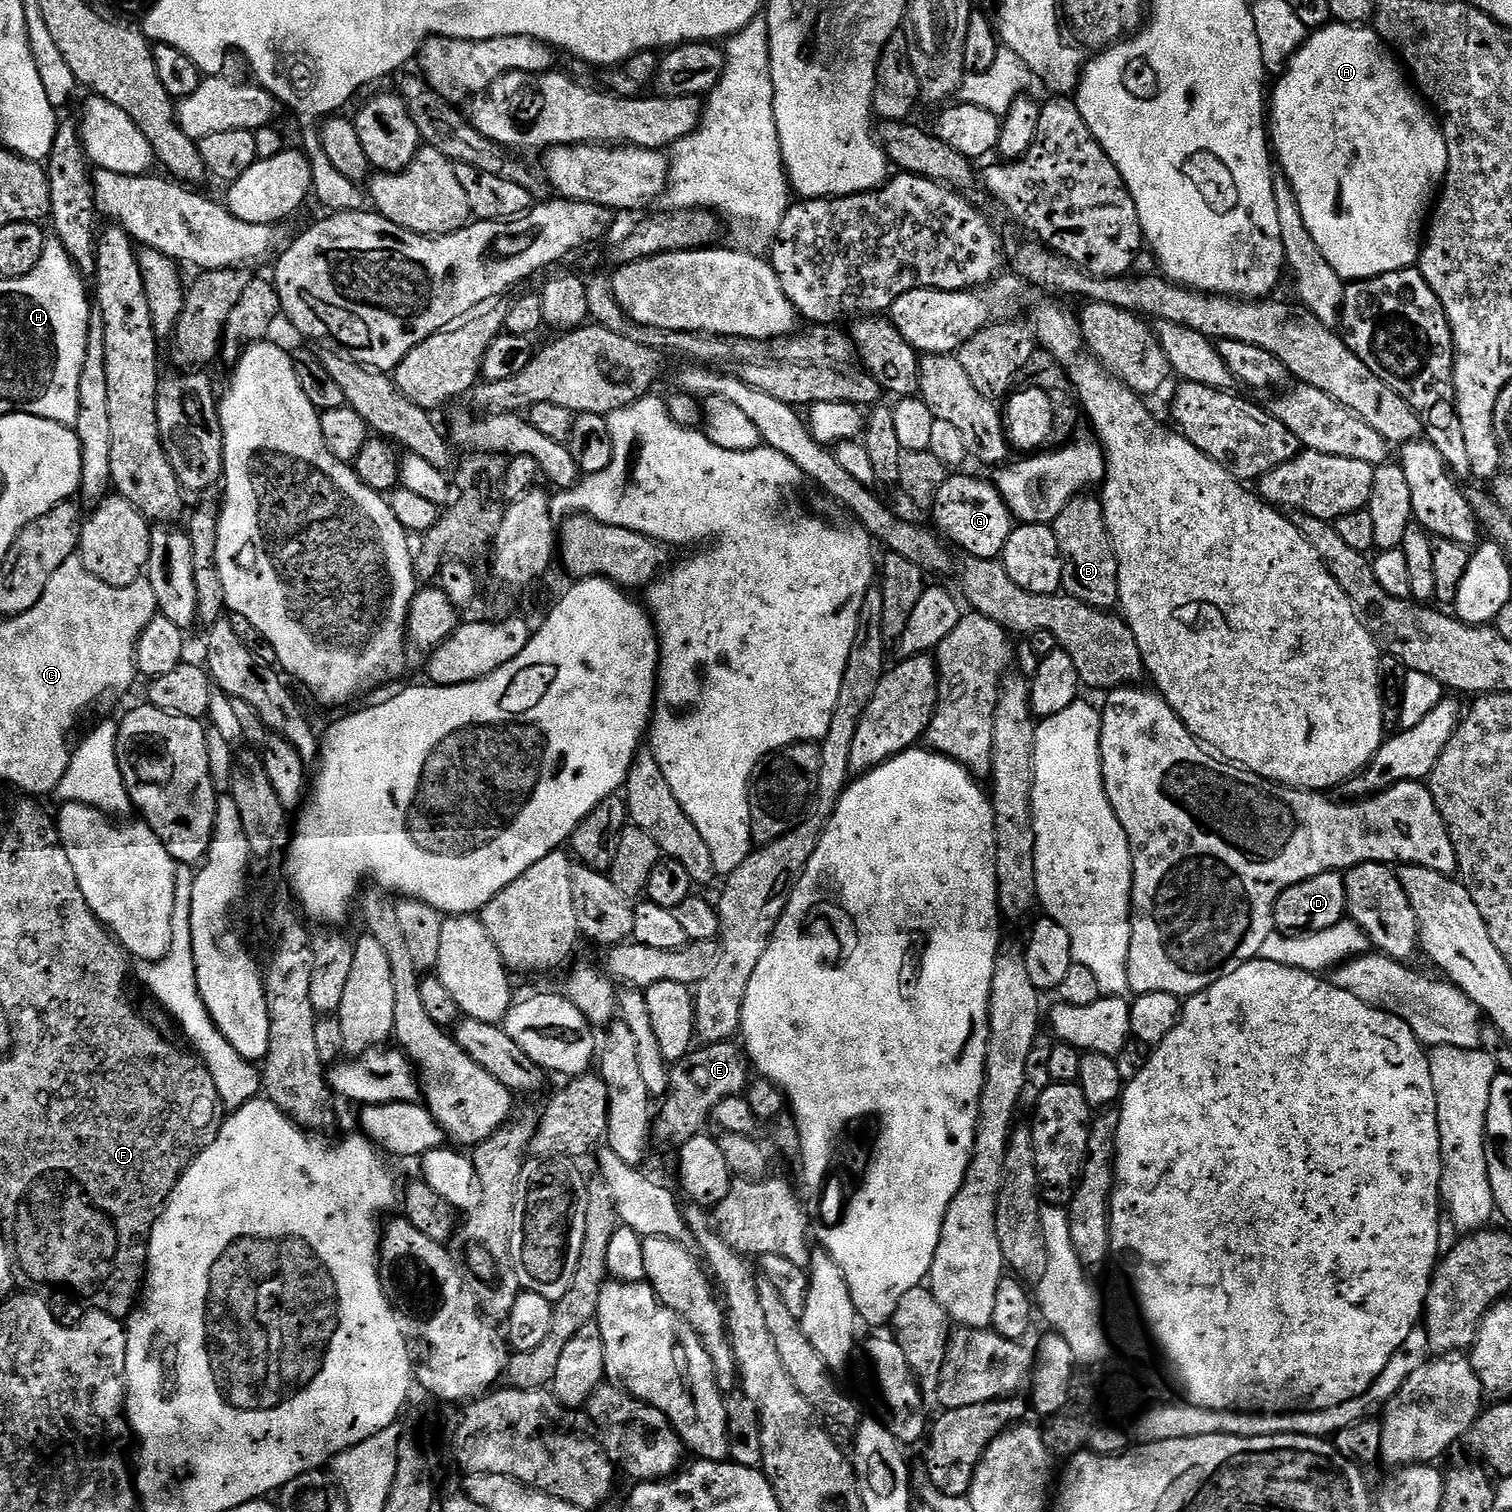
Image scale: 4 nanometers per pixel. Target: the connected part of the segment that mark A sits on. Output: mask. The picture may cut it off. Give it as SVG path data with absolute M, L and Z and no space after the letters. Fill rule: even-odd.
M1329 22L1309 35L1304 45L1288 61L1284 71L1279 73L1277 80L1280 81L1277 82L1276 89L1273 92L1271 89L1270 92L1270 144L1274 149L1279 171L1280 168L1284 171L1281 172L1283 179L1287 180L1296 195L1298 210L1302 210L1302 220L1306 222L1306 230L1310 230L1310 238L1318 242L1318 250L1322 250L1326 262L1330 262L1330 266L1334 266L1338 275L1348 282L1371 280L1373 276L1381 276L1387 272L1401 272L1403 268L1411 268L1419 261L1422 225L1433 211L1434 201L1448 172L1448 151L1441 125L1434 119L1429 105L1414 91L1397 57L1395 55L1392 57L1391 54L1393 55L1389 45L1380 39L1375 27Z

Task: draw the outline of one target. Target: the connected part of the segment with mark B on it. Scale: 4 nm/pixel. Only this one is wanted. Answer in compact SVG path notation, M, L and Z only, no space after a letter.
M1081 494L1075 496L1058 514L1058 518L1052 521L1050 527L1053 534L1058 538L1060 553L1064 559L1064 569L1062 570L1062 588L1067 595L1078 598L1083 604L1089 604L1091 608L1101 610L1112 610L1120 603L1118 594L1118 558L1116 548L1112 544L1112 539L1108 533L1108 527L1104 521L1104 505L1099 499L1096 500L1092 494Z

